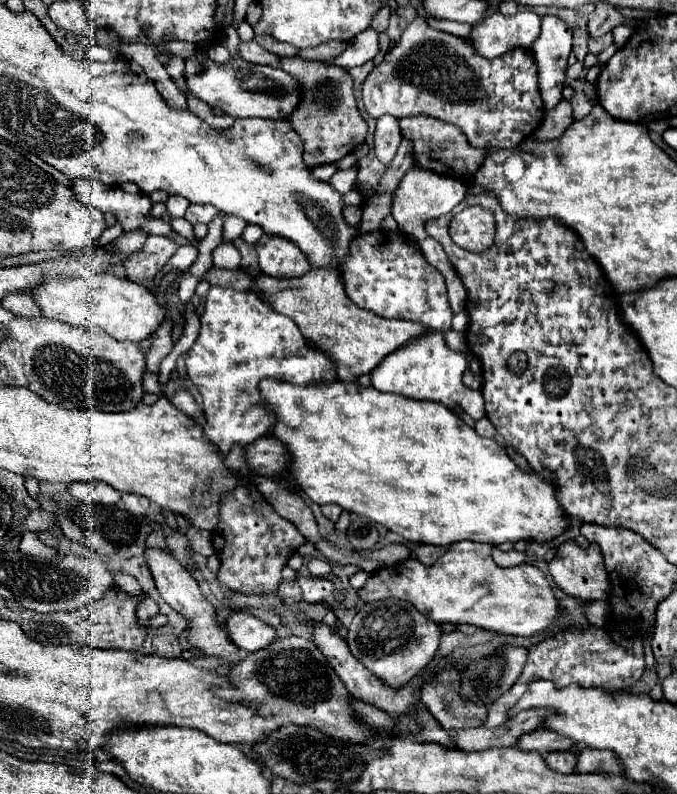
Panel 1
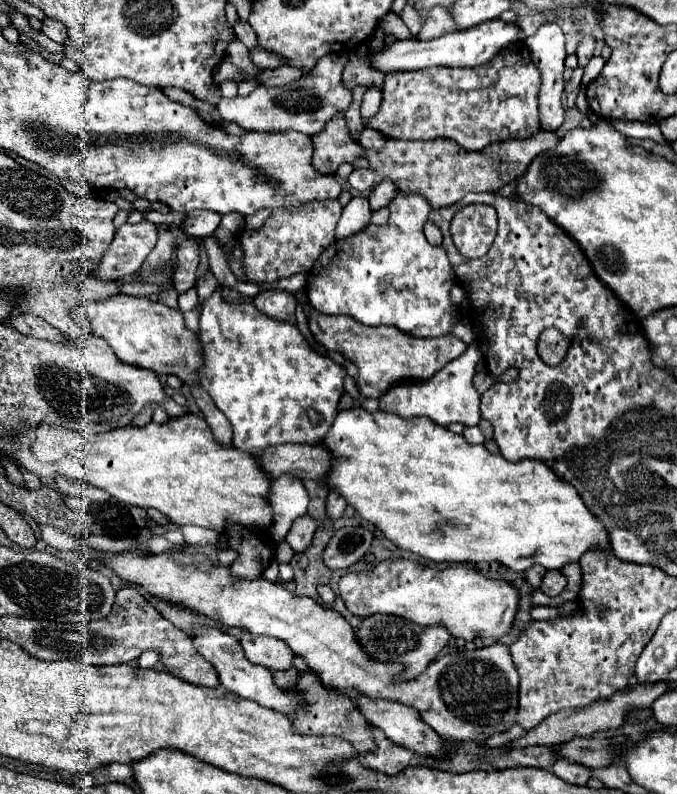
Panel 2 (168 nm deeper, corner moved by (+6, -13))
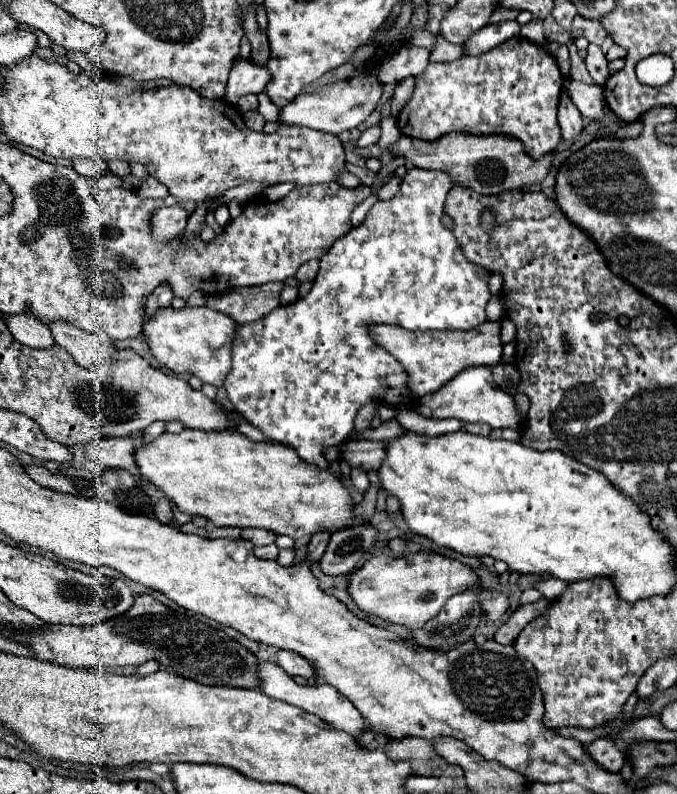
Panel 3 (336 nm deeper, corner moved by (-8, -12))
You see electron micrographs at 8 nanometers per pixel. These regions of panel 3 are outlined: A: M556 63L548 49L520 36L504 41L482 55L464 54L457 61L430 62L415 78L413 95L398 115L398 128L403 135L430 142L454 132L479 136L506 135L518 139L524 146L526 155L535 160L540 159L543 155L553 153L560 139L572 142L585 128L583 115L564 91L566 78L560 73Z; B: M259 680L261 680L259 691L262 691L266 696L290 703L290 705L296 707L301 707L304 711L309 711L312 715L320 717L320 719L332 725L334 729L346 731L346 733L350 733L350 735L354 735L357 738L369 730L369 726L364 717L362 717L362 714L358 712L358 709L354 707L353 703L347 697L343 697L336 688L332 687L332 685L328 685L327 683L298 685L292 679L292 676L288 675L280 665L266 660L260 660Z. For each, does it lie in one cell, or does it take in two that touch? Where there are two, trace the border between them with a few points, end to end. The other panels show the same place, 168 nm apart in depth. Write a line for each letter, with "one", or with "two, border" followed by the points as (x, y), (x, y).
A: two, border (564, 91), (559, 96), (556, 111), (556, 120), (562, 138)
B: one

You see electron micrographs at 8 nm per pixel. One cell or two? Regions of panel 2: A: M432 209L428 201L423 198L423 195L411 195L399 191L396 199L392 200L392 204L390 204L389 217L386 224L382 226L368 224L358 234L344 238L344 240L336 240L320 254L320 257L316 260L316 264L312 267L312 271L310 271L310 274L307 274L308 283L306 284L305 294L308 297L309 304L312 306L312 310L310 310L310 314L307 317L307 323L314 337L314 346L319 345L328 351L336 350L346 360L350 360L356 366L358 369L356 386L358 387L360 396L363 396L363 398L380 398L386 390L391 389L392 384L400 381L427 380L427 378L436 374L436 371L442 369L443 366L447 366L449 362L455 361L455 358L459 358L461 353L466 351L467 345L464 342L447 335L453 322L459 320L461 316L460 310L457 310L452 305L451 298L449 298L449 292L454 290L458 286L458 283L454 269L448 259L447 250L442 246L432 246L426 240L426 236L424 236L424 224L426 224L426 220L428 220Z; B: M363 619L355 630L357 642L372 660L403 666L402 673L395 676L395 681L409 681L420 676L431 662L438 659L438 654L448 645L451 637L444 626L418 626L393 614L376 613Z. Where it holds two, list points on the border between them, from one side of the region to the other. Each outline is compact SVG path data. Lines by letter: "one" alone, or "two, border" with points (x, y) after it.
A: two, border (312, 307), (324, 313), (351, 316), (366, 325), (392, 325), (414, 336), (446, 335)
B: one

